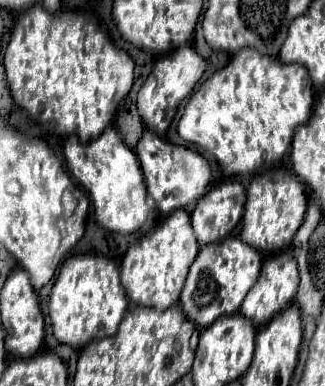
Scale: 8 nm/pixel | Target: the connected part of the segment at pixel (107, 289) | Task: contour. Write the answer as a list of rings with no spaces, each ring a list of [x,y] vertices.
[[[80,254],[70,256],[56,278],[50,292],[50,318],[58,342],[72,348],[86,346],[92,338],[106,338],[116,334],[120,320],[128,310],[128,298],[120,284],[120,268],[104,256]]]

